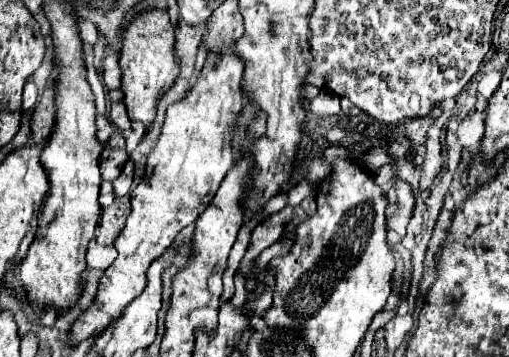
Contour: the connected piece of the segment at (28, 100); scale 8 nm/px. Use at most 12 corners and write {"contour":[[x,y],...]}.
{"contour":[[27,80],[23,90],[23,110],[37,102],[37,86]]}

